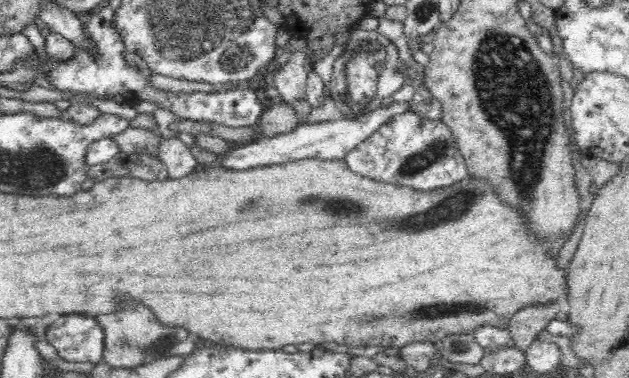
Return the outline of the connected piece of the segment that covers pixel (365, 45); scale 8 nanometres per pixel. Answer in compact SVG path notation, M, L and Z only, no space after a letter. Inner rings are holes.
M355 22L349 32L346 45L332 47L327 56L314 62L314 69L328 86L328 93L316 107L312 107L307 116L308 124L340 120L349 111L366 114L409 81L409 69L399 58L399 50L389 37L386 38L377 29L365 31L360 28L359 22Z

